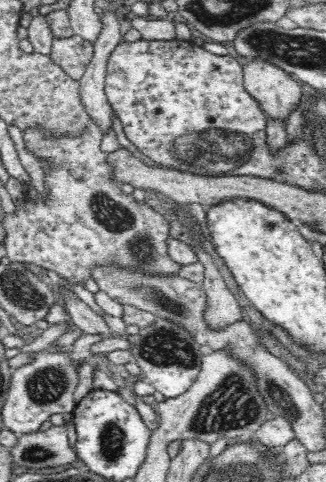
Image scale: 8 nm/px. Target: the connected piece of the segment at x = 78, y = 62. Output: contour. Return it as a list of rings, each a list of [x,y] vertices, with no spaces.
[[[76,34],[69,39],[54,39],[50,47],[50,58],[77,81],[83,77],[95,50],[89,41]]]

